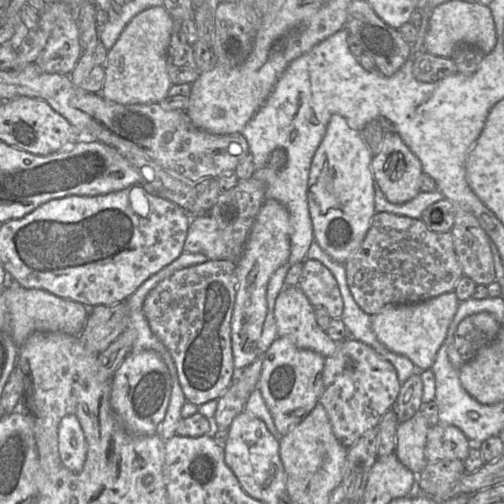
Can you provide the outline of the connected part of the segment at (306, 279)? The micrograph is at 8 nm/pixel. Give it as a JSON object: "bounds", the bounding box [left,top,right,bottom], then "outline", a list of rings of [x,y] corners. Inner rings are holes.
{"bounds":[298,258,344,319],"outline":[[[309,258],[303,261],[298,286],[315,308],[325,308],[332,319],[341,318],[344,303],[337,280],[320,261]]]}

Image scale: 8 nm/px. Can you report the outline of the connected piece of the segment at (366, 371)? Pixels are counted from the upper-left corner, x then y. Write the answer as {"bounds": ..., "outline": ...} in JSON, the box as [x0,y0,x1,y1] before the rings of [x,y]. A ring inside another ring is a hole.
{"bounds":[320,340,401,449],"outline":[[[358,340],[340,341],[337,351],[326,357],[323,370],[324,392],[320,403],[327,411],[333,432],[340,443],[349,449],[367,431],[377,426],[383,415],[393,407],[401,389],[395,367],[379,356],[369,345]]]}

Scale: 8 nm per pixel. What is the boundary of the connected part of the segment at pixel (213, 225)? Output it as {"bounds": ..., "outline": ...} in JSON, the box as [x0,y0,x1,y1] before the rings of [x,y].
{"bounds":[183,214,225,260],"outline":[[[209,214],[192,217],[183,250],[204,254],[208,260],[224,259],[225,245],[216,220]]]}

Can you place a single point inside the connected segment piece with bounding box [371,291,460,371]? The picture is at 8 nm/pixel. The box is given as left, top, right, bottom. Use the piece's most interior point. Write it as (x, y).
(417, 331)

